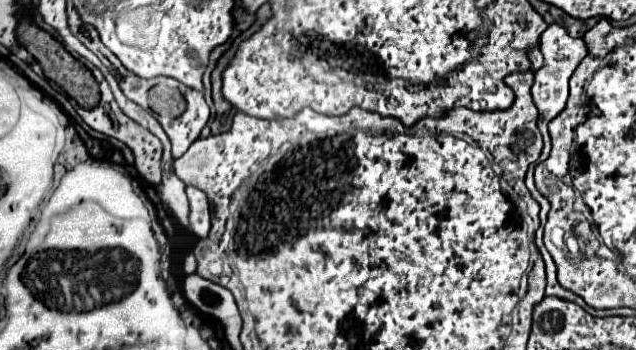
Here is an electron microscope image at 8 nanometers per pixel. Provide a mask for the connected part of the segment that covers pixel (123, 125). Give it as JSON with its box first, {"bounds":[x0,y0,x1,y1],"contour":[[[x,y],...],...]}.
{"bounds":[117,114,161,182],"contour":[[[125,114],[117,116],[117,140],[125,142],[135,154],[135,168],[151,182],[161,182],[161,142],[149,130],[141,128]]]}

